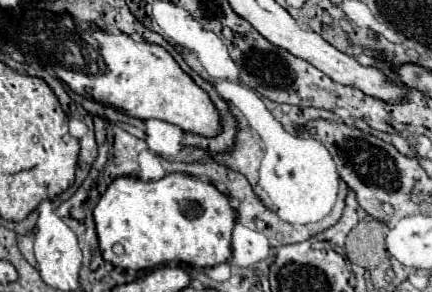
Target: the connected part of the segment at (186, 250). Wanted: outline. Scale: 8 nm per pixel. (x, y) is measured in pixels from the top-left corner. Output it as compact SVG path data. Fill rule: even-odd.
M169 173L163 179L151 183L145 183L137 177L117 177L95 205L93 217L103 259L121 269L155 269L163 263L187 263L209 269L231 259L231 231L235 225L235 211L229 205L227 195L217 191L215 185L203 183L191 175L187 177L181 173ZM115 243L123 245L123 255L115 255L111 251L111 245Z

